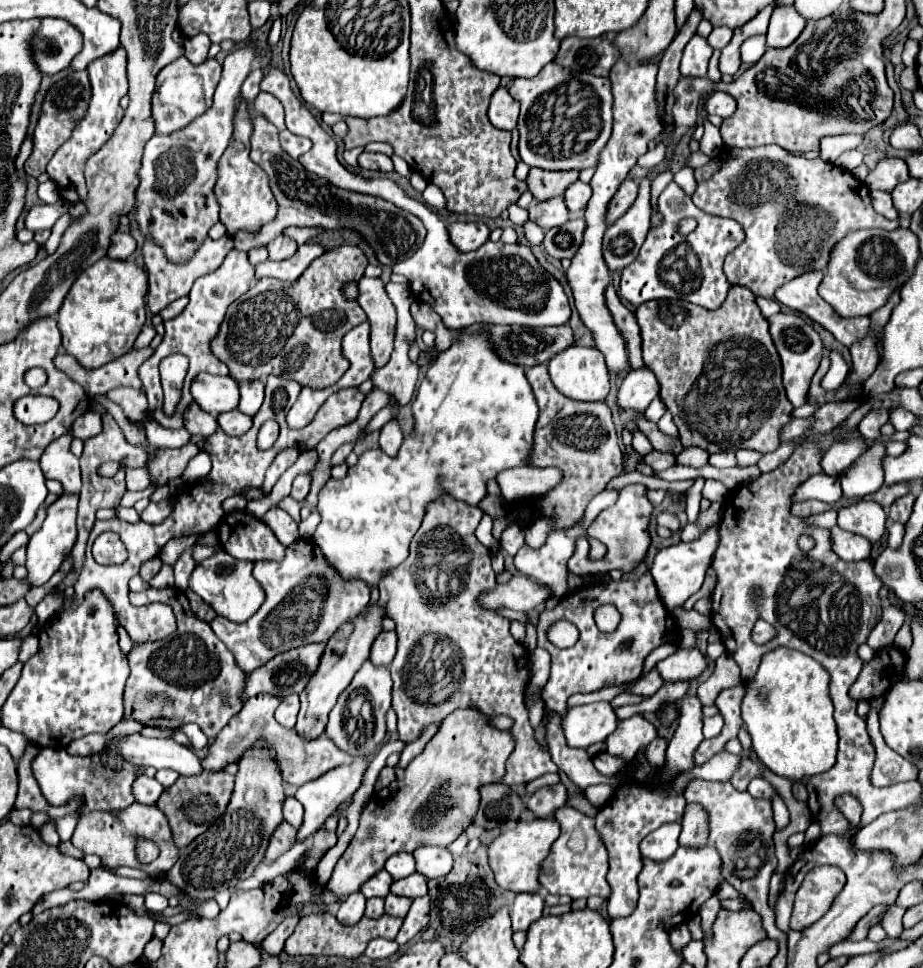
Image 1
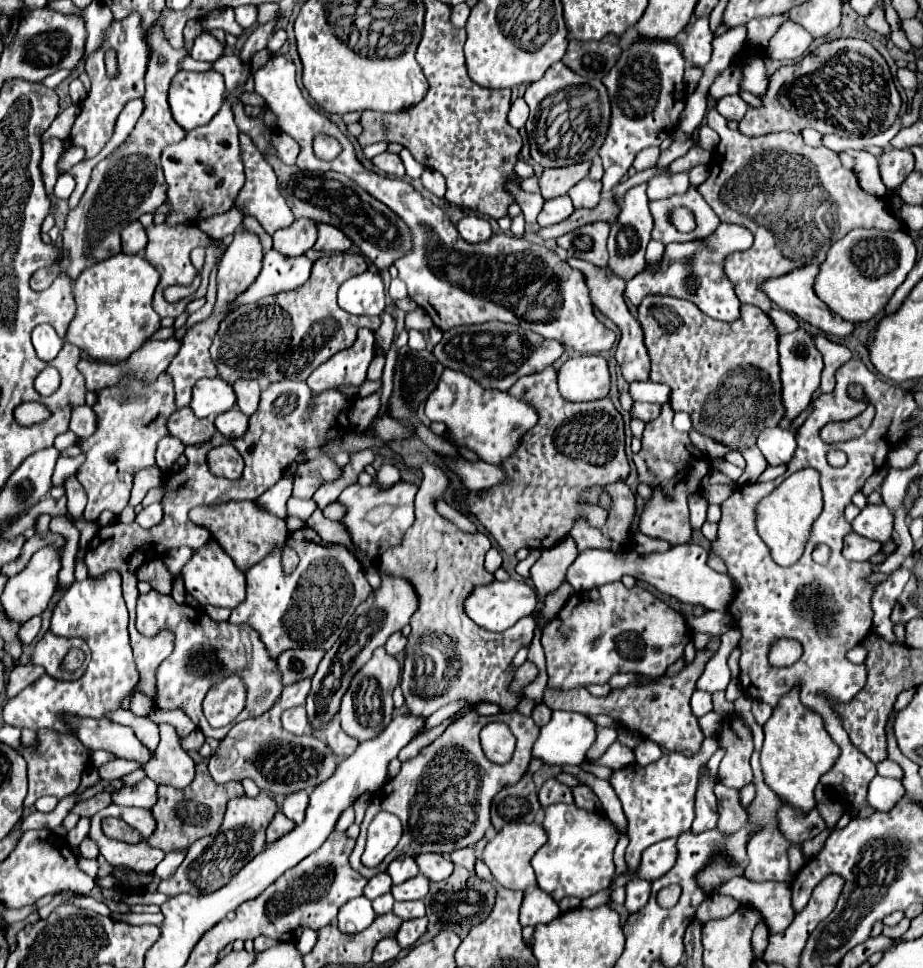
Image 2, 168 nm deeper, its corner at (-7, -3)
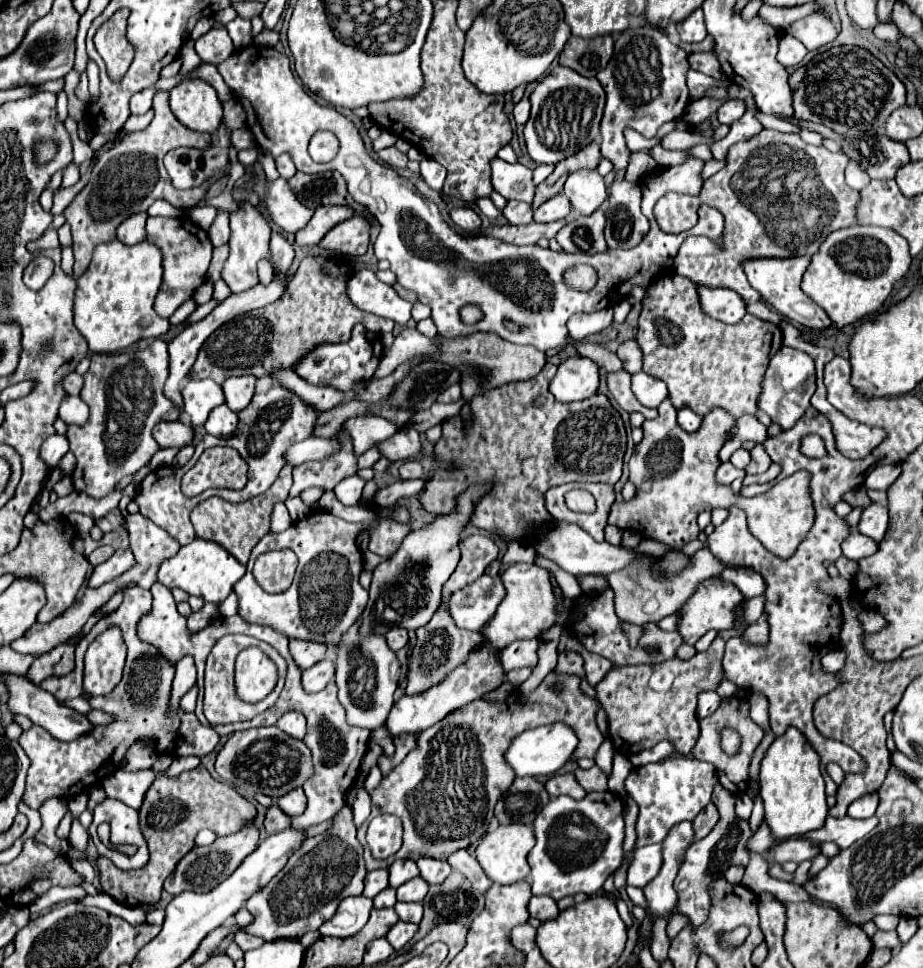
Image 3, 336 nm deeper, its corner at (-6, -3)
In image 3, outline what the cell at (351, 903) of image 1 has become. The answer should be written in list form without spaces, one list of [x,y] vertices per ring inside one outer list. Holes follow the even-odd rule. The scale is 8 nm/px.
[[[365,895],[347,897],[345,901],[341,901],[333,919],[329,919],[325,925],[321,925],[319,933],[333,935],[333,937],[335,935],[337,937],[351,937],[365,927],[365,923],[369,921],[371,909],[373,909],[373,901],[369,897],[365,897]]]

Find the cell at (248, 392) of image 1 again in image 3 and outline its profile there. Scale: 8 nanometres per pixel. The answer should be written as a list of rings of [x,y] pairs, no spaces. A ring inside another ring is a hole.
[[[241,375],[241,377],[229,377],[223,381],[223,393],[225,393],[225,403],[231,411],[239,413],[245,409],[253,397],[255,389],[255,377],[253,375]]]

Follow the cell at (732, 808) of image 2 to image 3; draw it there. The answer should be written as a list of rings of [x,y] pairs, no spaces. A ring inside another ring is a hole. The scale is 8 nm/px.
[[[717,785],[713,789],[713,803],[719,809],[719,823],[715,825],[715,829],[701,841],[693,843],[689,847],[689,853],[685,853],[685,863],[677,873],[675,879],[675,891],[677,891],[677,911],[685,917],[689,917],[689,921],[693,925],[701,925],[701,921],[705,921],[705,913],[709,911],[709,881],[713,881],[713,877],[721,877],[725,875],[725,871],[729,869],[731,863],[735,865],[747,865],[749,855],[745,851],[745,841],[751,835],[749,823],[747,821],[739,821],[735,817],[735,795],[729,793],[727,789],[723,789],[721,785]]]

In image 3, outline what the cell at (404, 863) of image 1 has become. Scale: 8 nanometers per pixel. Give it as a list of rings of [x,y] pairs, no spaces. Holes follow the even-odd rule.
[[[405,859],[405,861],[395,861],[391,867],[389,867],[389,885],[391,887],[399,887],[403,885],[405,881],[413,879],[419,875],[419,869],[415,865],[415,861],[411,859]]]

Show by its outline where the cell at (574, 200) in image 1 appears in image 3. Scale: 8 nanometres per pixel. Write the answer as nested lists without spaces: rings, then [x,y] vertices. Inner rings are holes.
[[[573,171],[563,187],[571,207],[581,215],[591,215],[607,199],[607,187],[597,171]]]

